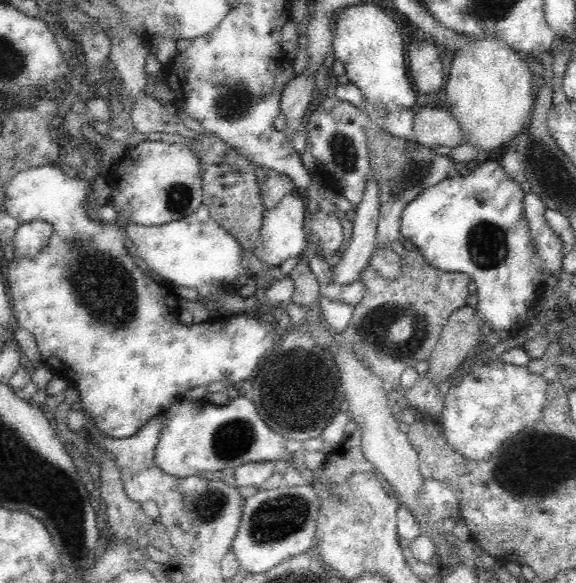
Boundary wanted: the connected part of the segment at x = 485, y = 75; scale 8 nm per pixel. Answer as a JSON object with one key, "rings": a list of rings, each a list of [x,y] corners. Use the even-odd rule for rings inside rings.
{"rings":[[[485,37],[473,38],[473,42],[463,51],[451,58],[449,76],[445,83],[445,94],[449,113],[457,120],[461,131],[465,134],[467,144],[475,146],[475,149],[492,151],[503,145],[510,145],[519,133],[523,131],[525,119],[531,115],[534,106],[534,89],[531,85],[531,75],[537,63],[525,58],[518,52],[509,48],[499,38]]]}

